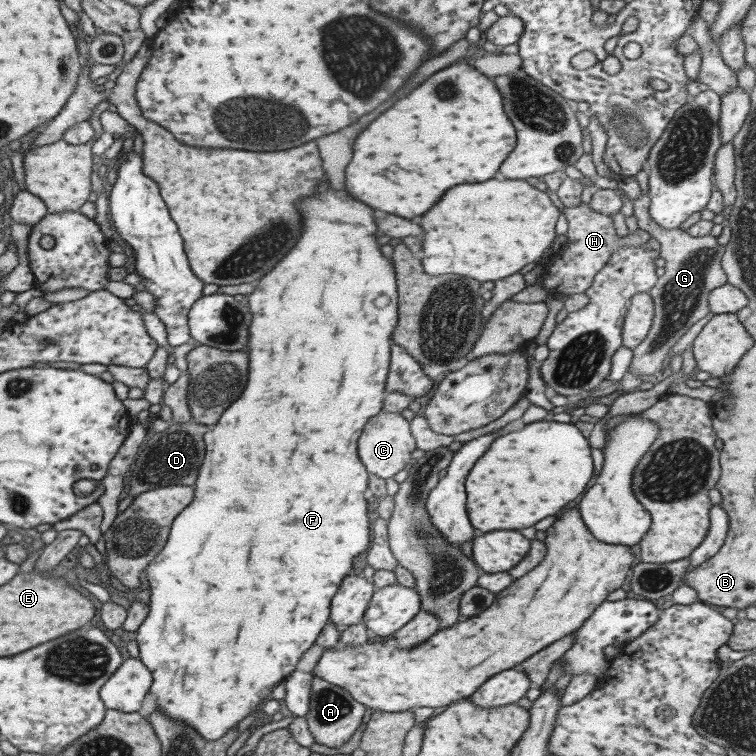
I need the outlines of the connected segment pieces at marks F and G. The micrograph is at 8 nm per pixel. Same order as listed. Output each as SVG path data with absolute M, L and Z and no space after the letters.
M321 184L321 190L317 190L313 196L309 198L303 198L299 202L299 212L301 212L301 218L303 218L303 228L301 228L301 234L299 238L295 240L293 248L275 264L275 268L271 268L267 274L263 274L261 278L258 278L254 290L245 296L247 300L245 304L251 313L252 319L250 320L249 326L247 327L247 356L248 356L248 367L247 367L247 382L249 386L245 388L245 392L239 396L239 400L235 399L227 408L219 415L219 420L211 426L211 428L203 433L202 439L204 442L204 458L201 463L201 467L198 470L197 477L192 486L193 488L193 500L191 504L185 506L185 510L178 514L171 522L170 533L168 534L167 541L163 545L163 548L153 557L153 560L149 562L147 568L145 569L145 574L147 582L149 585L149 605L147 616L143 619L143 622L139 625L139 628L135 630L135 642L138 644L138 656L139 660L147 667L150 675L152 676L152 681L148 692L151 692L155 696L156 706L159 707L170 719L174 721L179 721L180 723L189 725L193 731L197 731L199 738L203 738L205 742L213 742L213 740L219 740L223 734L227 734L233 725L237 725L239 720L247 718L247 716L255 715L255 713L260 709L261 705L269 698L271 689L279 684L293 669L296 668L297 664L301 662L304 652L315 642L316 636L321 632L321 629L328 623L329 618L329 606L331 604L331 598L335 596L335 592L338 590L338 586L348 574L351 573L353 564L353 558L358 554L361 554L368 547L369 543L369 522L367 518L367 504L365 498L367 497L367 476L368 473L365 471L365 467L359 461L358 454L356 450L356 442L359 438L362 428L366 425L366 422L370 420L372 416L375 416L380 410L382 410L382 400L385 397L384 384L386 381L386 376L388 373L388 364L390 359L390 337L392 332L394 332L398 321L398 296L396 291L396 278L395 271L392 262L383 258L381 250L379 250L379 244L377 244L377 238L375 238L375 222L373 222L373 210L371 208L363 208L361 202L353 200L347 196L345 190L333 190L329 188L329 184Z
M640 194L637 198L632 200L632 214L636 218L636 224L639 229L645 230L652 240L659 242L659 257L665 261L663 264L663 274L656 277L655 284L648 290L650 294L654 309L653 320L649 329L649 332L645 335L645 338L632 349L632 358L628 366L628 372L642 379L651 379L651 377L663 366L663 360L667 357L668 352L671 350L671 346L691 329L693 323L697 322L699 318L703 318L707 312L708 307L708 294L713 287L721 286L726 283L726 276L723 269L720 266L721 256L724 252L724 246L719 245L715 237L711 235L705 235L702 237L692 237L681 229L665 230L655 224L648 217L649 197L645 194Z

